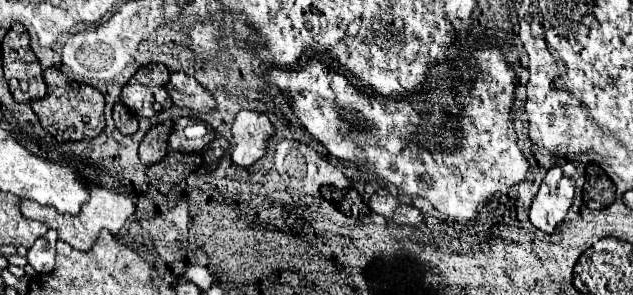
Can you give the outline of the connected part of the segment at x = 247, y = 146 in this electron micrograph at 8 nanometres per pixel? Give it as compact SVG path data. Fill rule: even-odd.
M241 110L231 126L233 138L235 138L235 150L231 154L231 160L237 166L251 166L255 164L267 150L267 140L273 136L275 126L271 120L253 110Z

